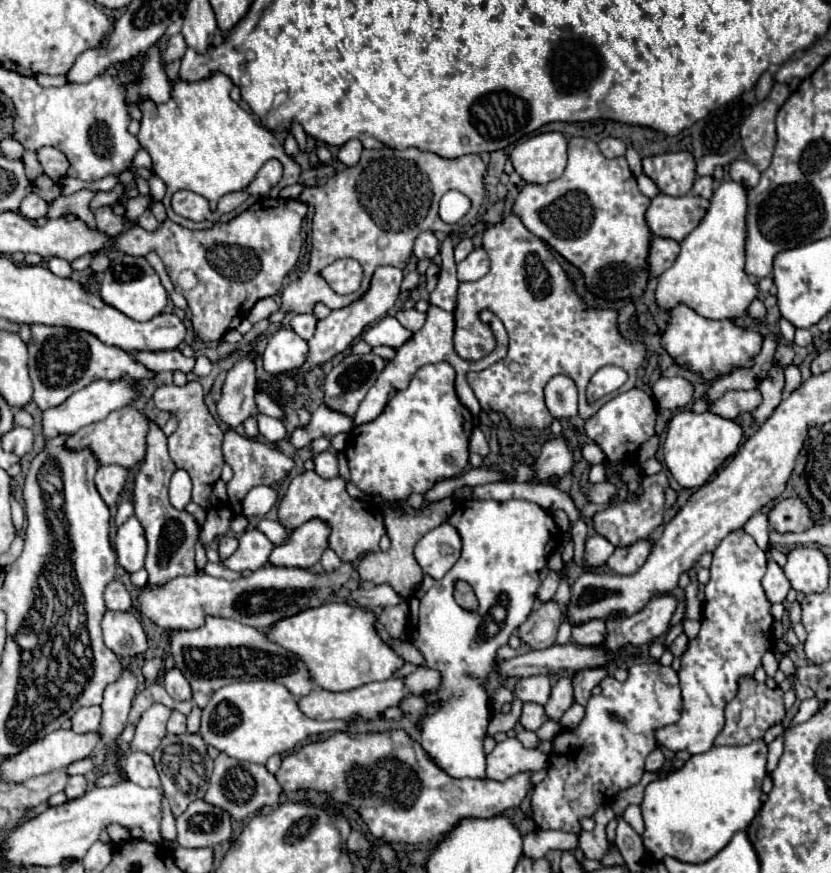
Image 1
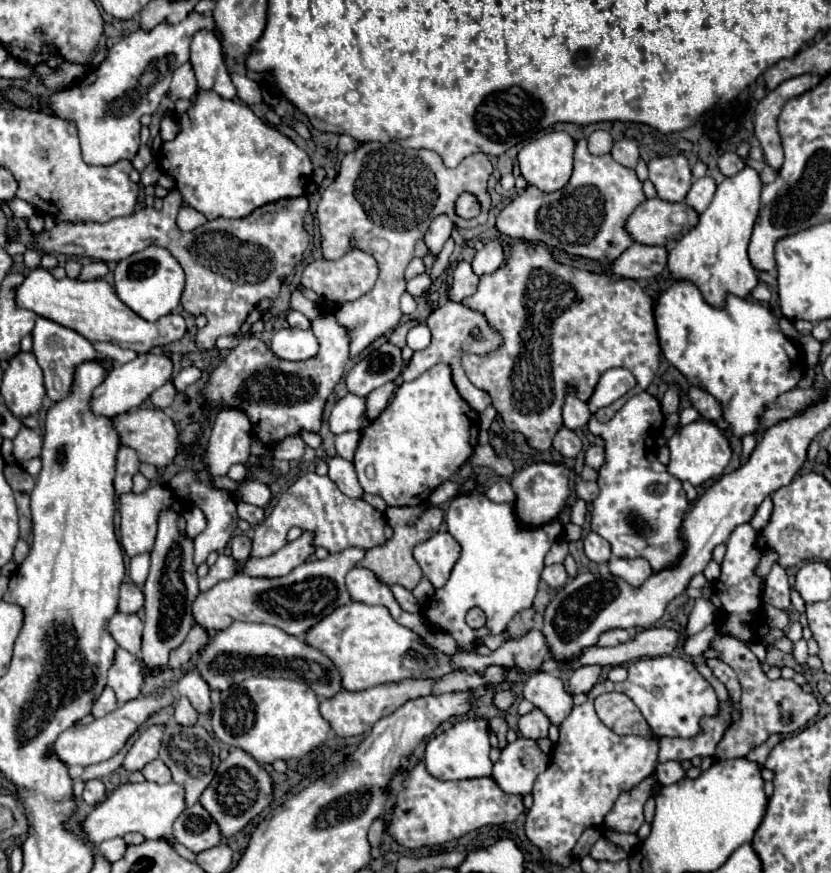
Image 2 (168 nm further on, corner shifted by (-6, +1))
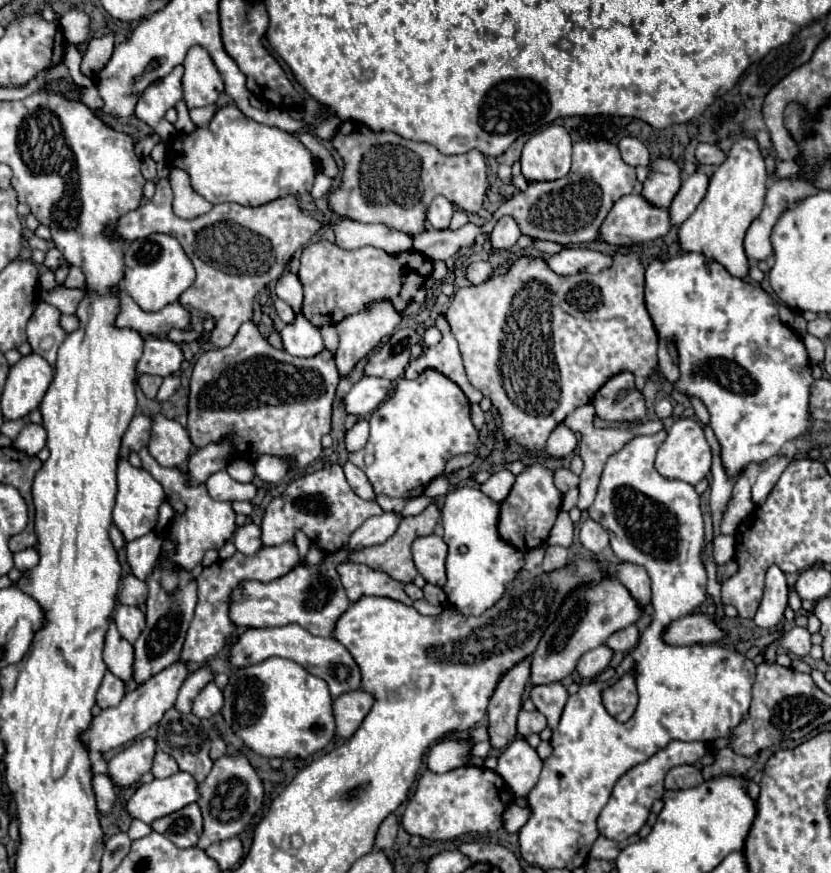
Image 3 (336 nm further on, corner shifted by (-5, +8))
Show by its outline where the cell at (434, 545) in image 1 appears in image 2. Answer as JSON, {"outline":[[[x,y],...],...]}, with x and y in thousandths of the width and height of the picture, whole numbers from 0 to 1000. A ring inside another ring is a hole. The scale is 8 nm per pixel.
{"outline":[[[525,609],[520,616],[498,628],[498,639],[522,674],[529,674],[537,669],[554,639],[554,623],[542,609]]]}

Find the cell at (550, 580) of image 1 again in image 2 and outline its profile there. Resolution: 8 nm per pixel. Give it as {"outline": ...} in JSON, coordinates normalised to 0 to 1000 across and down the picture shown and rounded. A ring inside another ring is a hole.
{"outline":[[[667,646],[667,648],[657,648],[657,651],[655,651],[652,664],[655,664],[662,674],[671,676],[671,674],[676,674],[676,671],[681,669],[684,660],[681,660],[681,653],[679,653],[676,646]]]}

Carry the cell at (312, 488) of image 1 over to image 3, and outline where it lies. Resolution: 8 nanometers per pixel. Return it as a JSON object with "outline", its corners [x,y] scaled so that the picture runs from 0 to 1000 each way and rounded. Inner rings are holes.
{"outline":[[[398,533],[355,549],[348,553],[338,569],[321,578],[314,599],[314,617],[316,624],[341,624],[353,620],[357,608],[365,608],[374,620],[384,624],[389,633],[403,633],[418,624],[418,617],[439,595],[458,588],[461,585],[454,574],[439,574],[420,558],[410,533]]]}

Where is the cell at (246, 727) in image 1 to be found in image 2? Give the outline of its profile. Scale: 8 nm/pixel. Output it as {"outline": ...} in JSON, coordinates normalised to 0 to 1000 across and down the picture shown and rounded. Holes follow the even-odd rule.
{"outline":[[[308,774],[267,793],[265,806],[255,813],[255,836],[265,850],[291,857],[313,875],[327,875],[335,868],[361,868],[390,852],[397,829],[385,820],[380,795],[363,781]]]}

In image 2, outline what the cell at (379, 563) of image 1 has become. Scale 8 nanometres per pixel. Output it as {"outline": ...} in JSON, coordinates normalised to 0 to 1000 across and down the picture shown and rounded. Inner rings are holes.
{"outline":[[[486,580],[486,582],[465,582],[465,593],[469,605],[474,607],[472,619],[467,619],[462,625],[452,625],[445,628],[438,637],[438,641],[431,644],[431,648],[438,648],[443,653],[448,653],[452,658],[452,662],[457,662],[457,667],[462,669],[484,669],[491,676],[498,676],[501,669],[508,662],[508,653],[503,648],[503,644],[496,637],[496,630],[501,623],[515,619],[517,614],[522,614],[529,607],[529,600],[534,598],[534,584],[527,580]]]}

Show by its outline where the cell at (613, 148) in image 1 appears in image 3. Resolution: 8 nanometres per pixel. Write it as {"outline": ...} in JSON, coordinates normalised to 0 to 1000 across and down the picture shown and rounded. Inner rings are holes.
{"outline":[[[750,157],[745,162],[745,173],[747,173],[747,180],[755,189],[759,189],[759,191],[767,191],[767,189],[781,191],[781,173],[769,159]]]}

